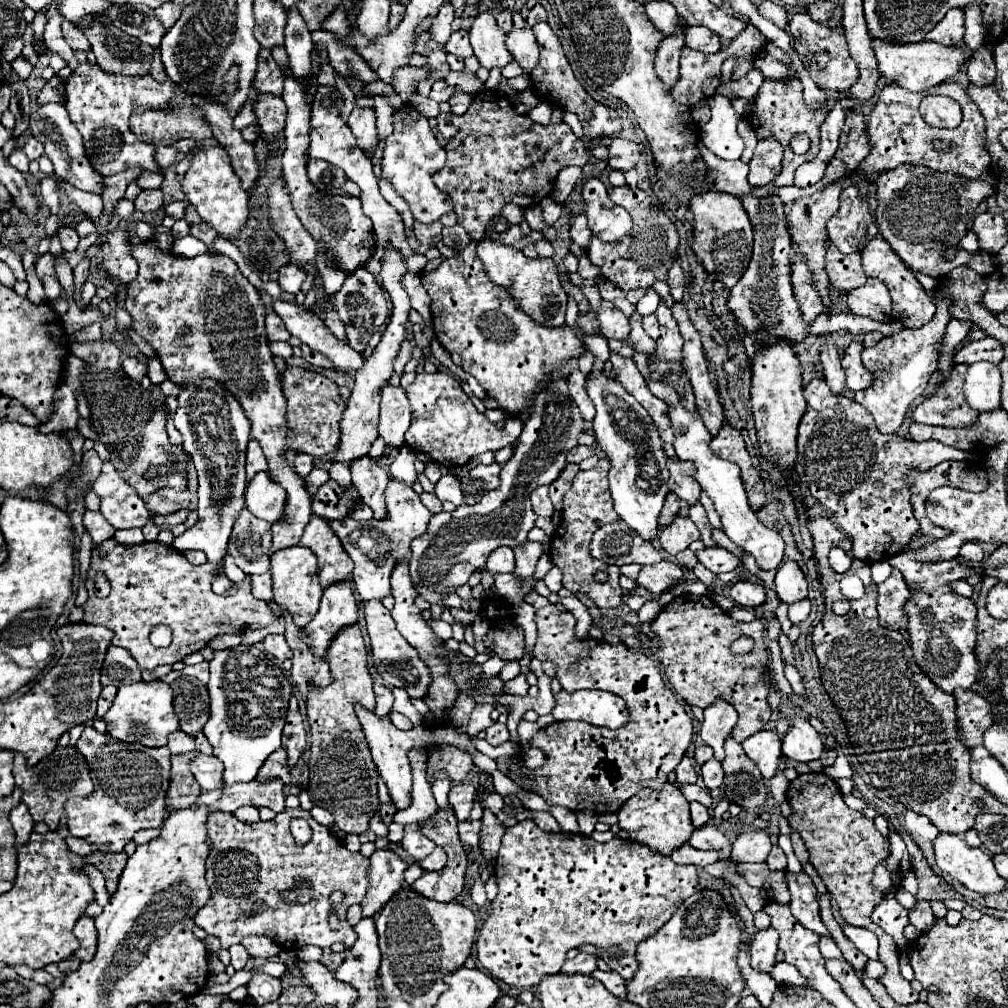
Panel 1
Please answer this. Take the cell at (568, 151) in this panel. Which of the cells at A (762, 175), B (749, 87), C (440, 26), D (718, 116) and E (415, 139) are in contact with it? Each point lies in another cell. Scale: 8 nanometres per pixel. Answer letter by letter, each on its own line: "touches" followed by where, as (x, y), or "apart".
A: apart
B: apart
C: apart
D: apart
E: touches (437, 186)

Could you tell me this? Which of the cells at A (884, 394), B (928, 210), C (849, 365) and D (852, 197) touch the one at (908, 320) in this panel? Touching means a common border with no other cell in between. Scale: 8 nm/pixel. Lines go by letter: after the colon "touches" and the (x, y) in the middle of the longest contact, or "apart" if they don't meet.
A: touches (931, 317)
B: touches (896, 254)
C: apart
D: touches (868, 242)

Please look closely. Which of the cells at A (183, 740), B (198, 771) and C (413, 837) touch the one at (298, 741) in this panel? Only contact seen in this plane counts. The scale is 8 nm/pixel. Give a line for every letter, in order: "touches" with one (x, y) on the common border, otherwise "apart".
A: apart
B: apart
C: apart

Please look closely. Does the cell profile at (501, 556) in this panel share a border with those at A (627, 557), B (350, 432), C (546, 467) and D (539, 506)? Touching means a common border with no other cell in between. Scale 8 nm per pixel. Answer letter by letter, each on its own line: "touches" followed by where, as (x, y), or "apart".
A: apart
B: apart
C: touches (493, 550)
D: apart

